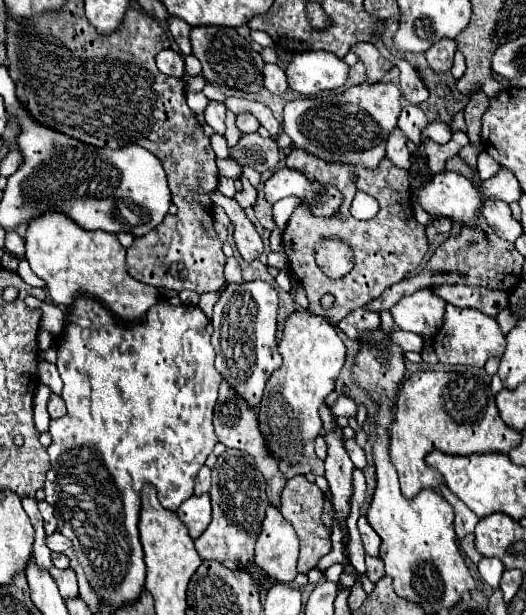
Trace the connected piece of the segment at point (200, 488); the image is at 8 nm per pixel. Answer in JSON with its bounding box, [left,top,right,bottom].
[195,466,211,494]

